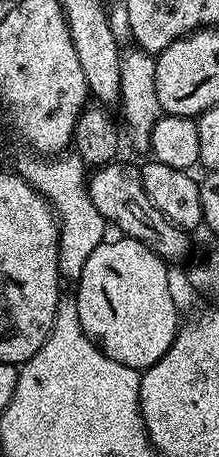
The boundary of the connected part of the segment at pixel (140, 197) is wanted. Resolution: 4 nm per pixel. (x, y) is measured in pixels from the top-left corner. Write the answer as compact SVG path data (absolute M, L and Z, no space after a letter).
M114 162L98 167L97 172L88 177L88 189L91 202L99 210L106 222L111 222L118 228L118 233L124 234L130 240L137 240L145 244L156 256L166 262L181 260L189 252L190 233L186 229L175 226L164 214L147 198L141 185L141 169L135 163L121 164Z

